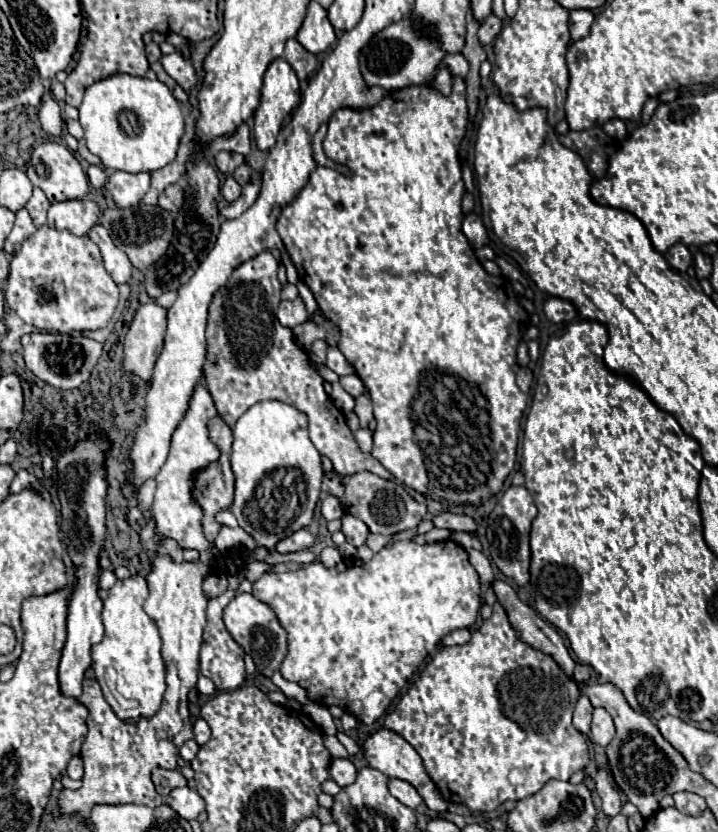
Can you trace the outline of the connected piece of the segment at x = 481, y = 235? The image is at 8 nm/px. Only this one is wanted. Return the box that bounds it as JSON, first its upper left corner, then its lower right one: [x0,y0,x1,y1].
[462,213,488,249]

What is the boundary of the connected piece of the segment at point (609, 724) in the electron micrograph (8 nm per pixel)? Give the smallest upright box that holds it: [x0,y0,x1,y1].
[592,709,616,747]

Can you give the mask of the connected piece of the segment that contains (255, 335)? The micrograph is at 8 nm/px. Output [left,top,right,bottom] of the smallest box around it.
[204,251,388,479]

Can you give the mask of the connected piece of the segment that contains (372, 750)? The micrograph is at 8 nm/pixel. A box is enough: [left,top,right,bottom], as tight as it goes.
[364,729,448,813]

